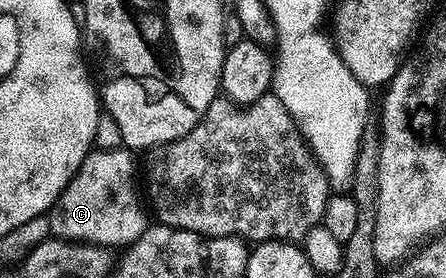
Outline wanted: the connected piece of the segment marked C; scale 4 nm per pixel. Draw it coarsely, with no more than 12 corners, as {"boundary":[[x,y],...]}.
{"boundary":[[91,150],[48,212],[55,238],[112,249],[150,221],[135,155]]}

